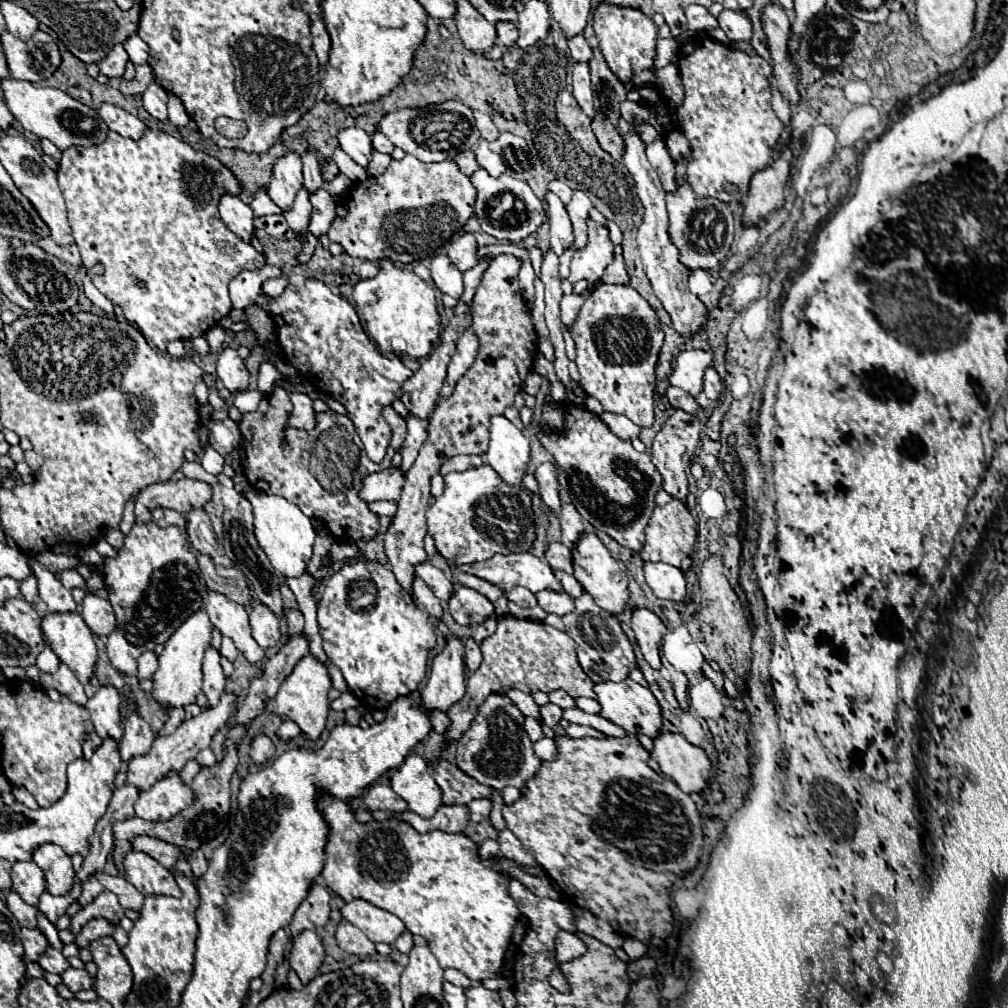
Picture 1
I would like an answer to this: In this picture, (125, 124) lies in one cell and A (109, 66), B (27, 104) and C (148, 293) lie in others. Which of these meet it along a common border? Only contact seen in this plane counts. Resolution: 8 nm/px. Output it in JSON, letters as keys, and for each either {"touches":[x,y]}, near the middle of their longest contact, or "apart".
{"A":"apart","B":{"touches":[102,119]},"C":{"touches":[128,137]}}

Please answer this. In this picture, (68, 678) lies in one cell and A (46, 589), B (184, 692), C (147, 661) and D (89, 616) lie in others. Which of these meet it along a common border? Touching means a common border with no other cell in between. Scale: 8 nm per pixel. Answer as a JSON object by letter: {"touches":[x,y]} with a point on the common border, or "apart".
{"A":"apart","B":"apart","C":"apart","D":"apart"}

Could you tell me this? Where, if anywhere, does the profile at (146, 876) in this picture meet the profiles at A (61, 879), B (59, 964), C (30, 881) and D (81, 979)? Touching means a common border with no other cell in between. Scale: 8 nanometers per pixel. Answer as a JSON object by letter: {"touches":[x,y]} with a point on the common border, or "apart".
{"A":"apart","B":"apart","C":"apart","D":"apart"}

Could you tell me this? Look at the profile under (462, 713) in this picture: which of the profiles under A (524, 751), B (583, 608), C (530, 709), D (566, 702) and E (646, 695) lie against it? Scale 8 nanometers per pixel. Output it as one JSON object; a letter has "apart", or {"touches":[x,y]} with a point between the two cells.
{"A":{"touches":[477,711]},"B":{"touches":[577,657]},"C":{"touches":[519,690]},"D":{"touches":[565,692]},"E":{"touches":[593,691]}}

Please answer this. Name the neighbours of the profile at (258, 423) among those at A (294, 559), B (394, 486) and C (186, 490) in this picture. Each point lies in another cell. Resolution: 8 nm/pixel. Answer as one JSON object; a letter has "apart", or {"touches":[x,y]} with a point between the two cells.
{"A":{"touches":[285,498]},"B":{"touches":[361,485]},"C":"apart"}

